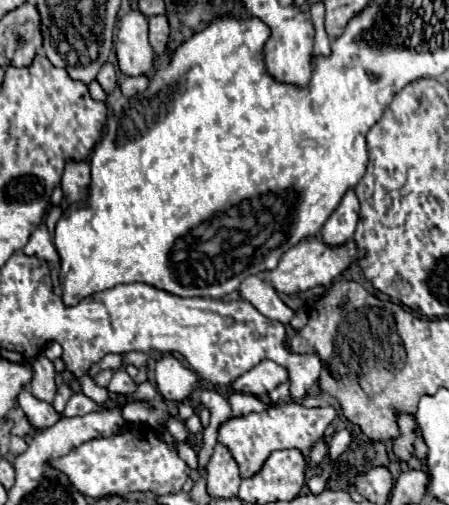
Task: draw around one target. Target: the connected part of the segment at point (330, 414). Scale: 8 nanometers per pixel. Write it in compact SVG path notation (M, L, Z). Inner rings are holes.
M288 401L280 407L270 407L262 413L250 413L244 417L228 419L218 429L218 443L224 443L224 447L228 447L234 461L238 463L240 477L248 479L248 475L256 475L256 471L264 467L264 459L268 459L272 451L298 449L304 451L304 457L308 457L312 447L324 437L324 431L334 417L334 407L306 409L296 401Z

